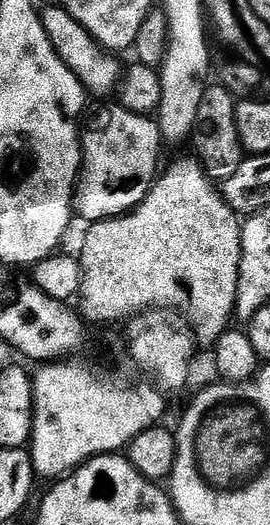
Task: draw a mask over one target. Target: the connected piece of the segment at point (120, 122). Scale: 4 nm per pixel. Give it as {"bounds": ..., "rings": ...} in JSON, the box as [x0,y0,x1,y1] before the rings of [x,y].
{"bounds":[74,103,163,223],"rings":[[[113,103],[110,109],[99,110],[90,119],[89,125],[87,121],[81,142],[81,176],[74,194],[76,216],[92,223],[107,221],[110,217],[119,217],[136,209],[159,176],[157,160],[161,157],[161,145],[163,138],[160,127],[152,116],[127,111],[120,103]]]}

